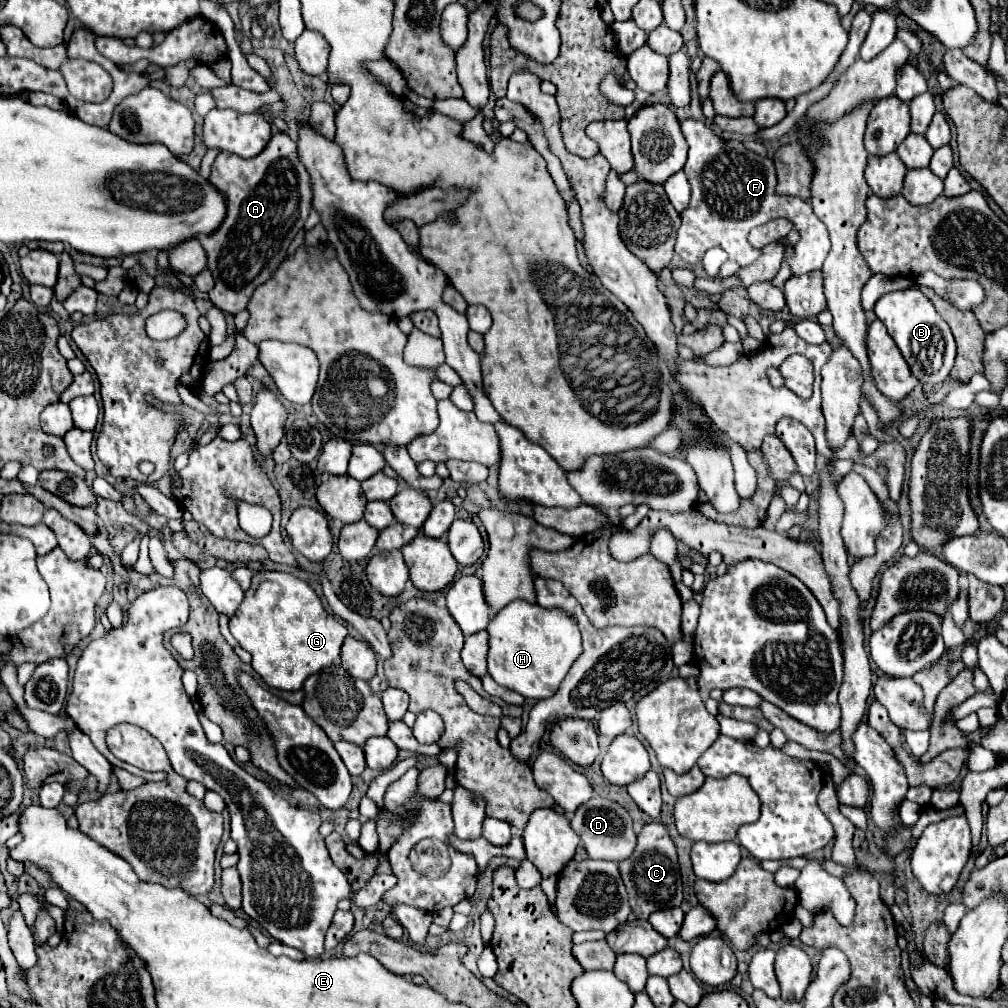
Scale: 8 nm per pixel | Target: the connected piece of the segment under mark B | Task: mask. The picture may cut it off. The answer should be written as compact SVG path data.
M918 287L882 295L874 305L874 313L886 325L888 335L898 345L902 357L906 359L912 375L920 381L920 385L942 385L948 379L948 373L954 367L956 343L946 321L936 313L932 301L924 297Z

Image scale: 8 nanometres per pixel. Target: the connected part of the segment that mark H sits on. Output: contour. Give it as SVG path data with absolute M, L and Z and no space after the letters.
M512 601L500 609L488 625L488 635L488 673L498 681L498 685L536 701L548 699L558 691L572 661L582 653L580 631L572 617L560 609L550 611L526 601Z

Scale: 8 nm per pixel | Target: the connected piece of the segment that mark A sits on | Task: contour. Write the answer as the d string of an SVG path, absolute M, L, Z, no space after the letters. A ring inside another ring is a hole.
M286 133L274 135L268 149L252 159L222 151L212 165L210 183L226 193L228 215L212 237L198 237L198 241L206 251L208 269L216 281L209 298L216 307L234 316L246 308L252 291L268 281L284 261L290 241L308 219L312 191L308 173L296 157L296 141Z

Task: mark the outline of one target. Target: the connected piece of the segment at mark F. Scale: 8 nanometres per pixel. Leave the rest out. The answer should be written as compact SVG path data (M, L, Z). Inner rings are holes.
M698 119L682 121L682 133L688 141L684 173L692 187L692 199L680 213L682 225L676 239L676 255L680 259L690 265L698 265L708 249L720 247L728 253L730 261L736 261L742 267L750 265L756 261L760 251L748 245L748 231L776 217L786 217L794 223L794 229L800 231L800 241L794 245L794 259L790 263L794 275L820 269L830 249L828 229L814 215L808 201L776 193L776 169L772 159L746 149L738 139L722 139L710 125Z

